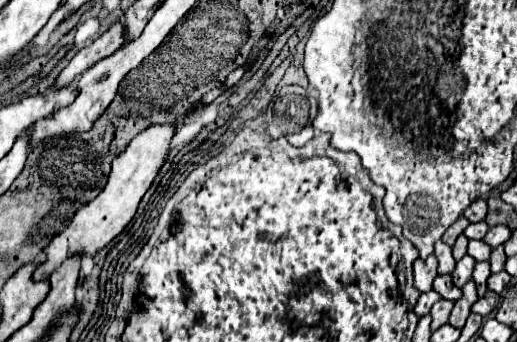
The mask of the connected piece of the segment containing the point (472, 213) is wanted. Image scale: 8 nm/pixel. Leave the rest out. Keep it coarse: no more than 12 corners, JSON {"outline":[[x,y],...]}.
{"outline":[[478,198],[466,208],[470,222],[480,222],[488,212],[486,200]]}

